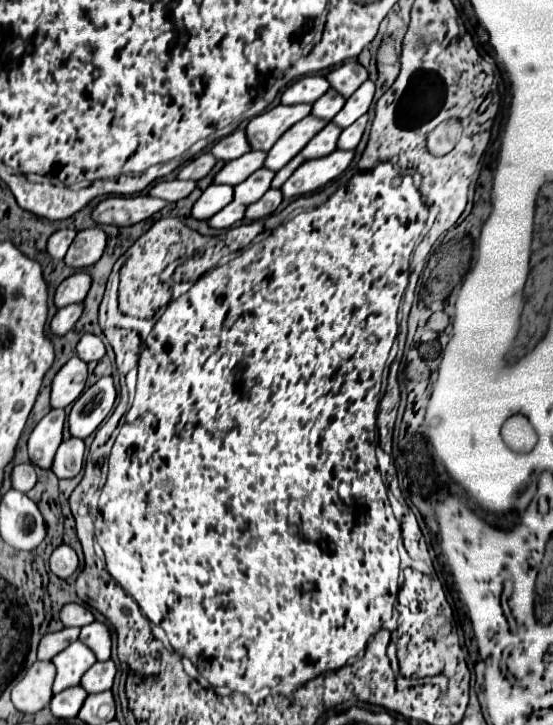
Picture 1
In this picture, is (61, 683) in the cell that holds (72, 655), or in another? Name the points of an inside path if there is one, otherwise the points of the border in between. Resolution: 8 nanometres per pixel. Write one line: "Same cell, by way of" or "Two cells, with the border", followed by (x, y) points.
Same cell, by way of (67, 669)

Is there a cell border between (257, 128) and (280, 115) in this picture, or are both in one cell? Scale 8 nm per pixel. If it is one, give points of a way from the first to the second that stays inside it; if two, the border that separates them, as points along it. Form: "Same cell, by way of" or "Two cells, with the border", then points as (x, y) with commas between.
Same cell, by way of (269, 124)

